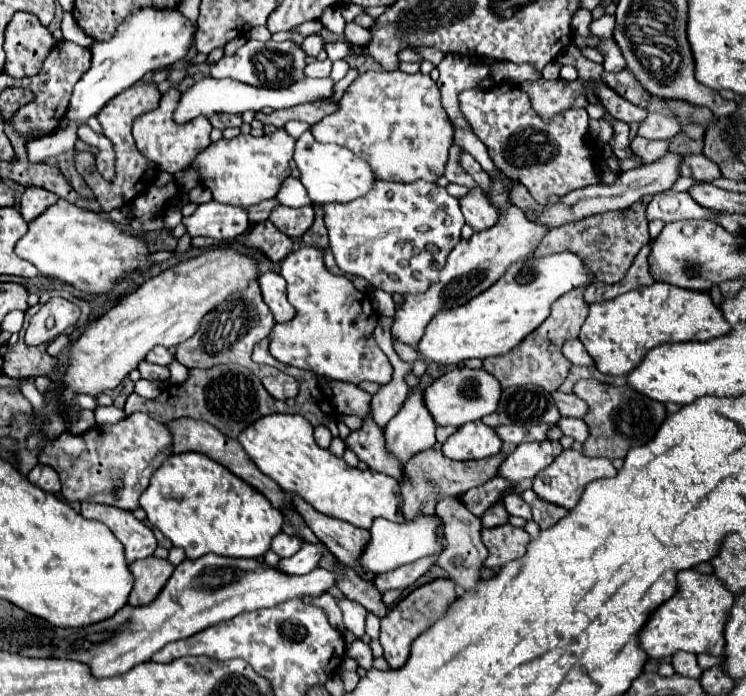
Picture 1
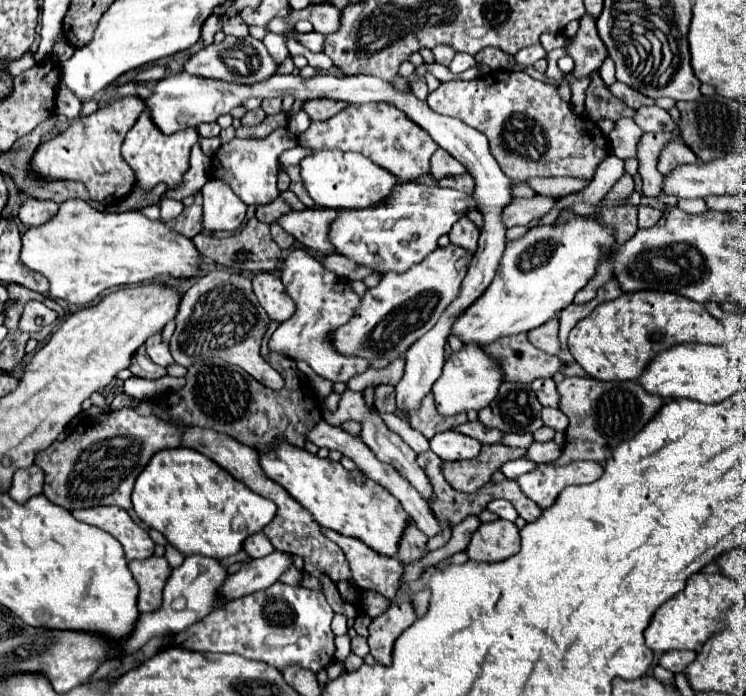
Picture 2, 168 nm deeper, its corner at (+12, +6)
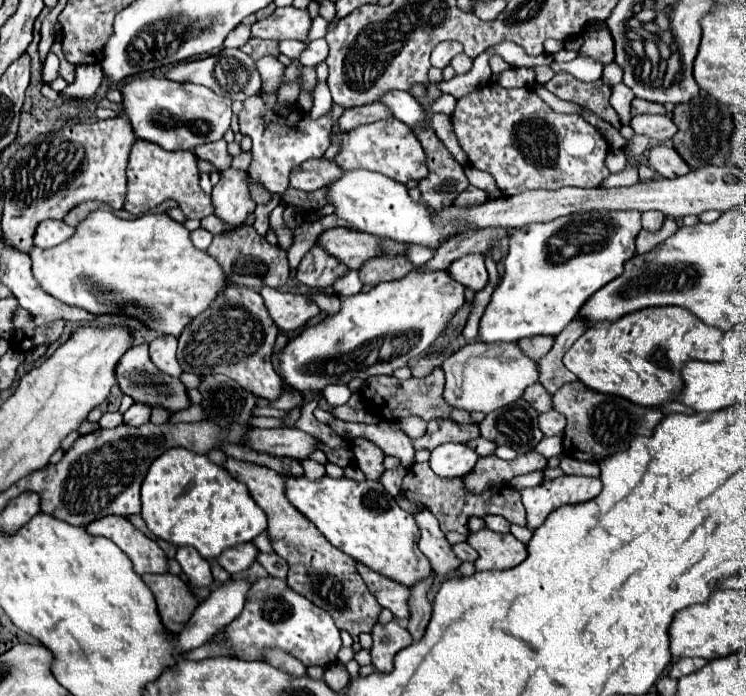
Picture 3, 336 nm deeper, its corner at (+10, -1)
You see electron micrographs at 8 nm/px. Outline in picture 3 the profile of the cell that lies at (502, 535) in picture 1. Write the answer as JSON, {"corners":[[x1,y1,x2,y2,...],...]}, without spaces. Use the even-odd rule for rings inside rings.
{"corners":[[488,528,468,536,468,544,480,554,476,570,508,570,526,558,526,546,512,534,490,532]]}

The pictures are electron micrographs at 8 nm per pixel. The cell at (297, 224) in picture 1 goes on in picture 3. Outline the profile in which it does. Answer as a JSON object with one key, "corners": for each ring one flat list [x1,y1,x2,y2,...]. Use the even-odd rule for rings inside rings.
{"corners":[[350,228,326,230,318,238,318,244,322,244,326,252,342,260,350,270,360,270,366,260,382,254,382,246,378,244,378,238]]}

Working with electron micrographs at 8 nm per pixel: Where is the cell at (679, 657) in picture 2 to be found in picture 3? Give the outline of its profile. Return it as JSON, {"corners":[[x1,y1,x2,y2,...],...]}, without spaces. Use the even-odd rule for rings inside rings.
{"corners":[[680,658,680,660,676,660,676,662,670,666,668,676,674,678,674,680,678,680,678,678,682,678,682,676,686,676,686,674,692,674,692,672,700,670,700,668,706,666,706,664,708,664,706,658]]}

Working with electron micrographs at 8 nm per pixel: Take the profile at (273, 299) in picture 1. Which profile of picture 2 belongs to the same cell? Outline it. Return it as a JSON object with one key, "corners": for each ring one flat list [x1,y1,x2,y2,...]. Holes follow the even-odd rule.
{"corners":[[256,273,252,277,252,287,258,297,258,303,266,309,272,321,286,321,294,311,294,301,286,295,282,281,274,273]]}

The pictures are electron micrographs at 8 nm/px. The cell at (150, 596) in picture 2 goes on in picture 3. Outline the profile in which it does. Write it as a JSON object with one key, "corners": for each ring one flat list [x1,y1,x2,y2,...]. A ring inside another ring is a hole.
{"corners":[[146,574,142,580,152,590,166,628,170,632,180,632,200,604,198,598,174,574]]}

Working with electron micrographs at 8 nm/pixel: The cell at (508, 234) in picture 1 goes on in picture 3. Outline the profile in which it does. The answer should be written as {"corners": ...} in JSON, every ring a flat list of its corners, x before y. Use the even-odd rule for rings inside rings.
{"corners":[[416,268,396,282,382,282,366,294,356,294,342,300,336,314,322,318,312,326,304,326,280,350,278,376,282,382,298,392,322,392,328,384,348,384,354,378,392,376,394,370,408,364,410,358,424,354,434,340,446,330,452,316,464,304,464,288,450,280,448,272,418,272]]}

